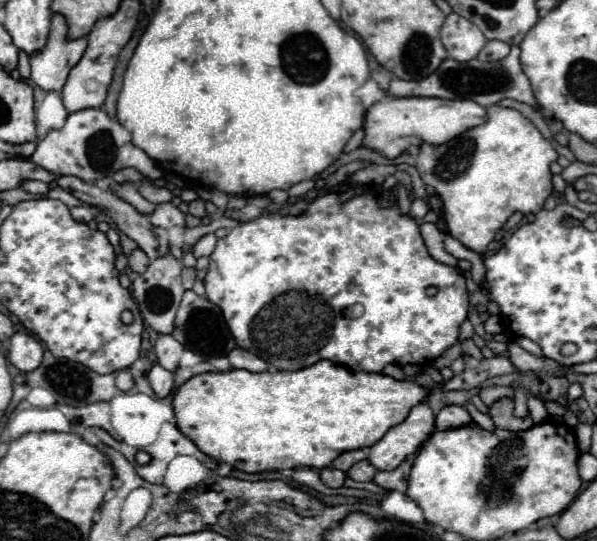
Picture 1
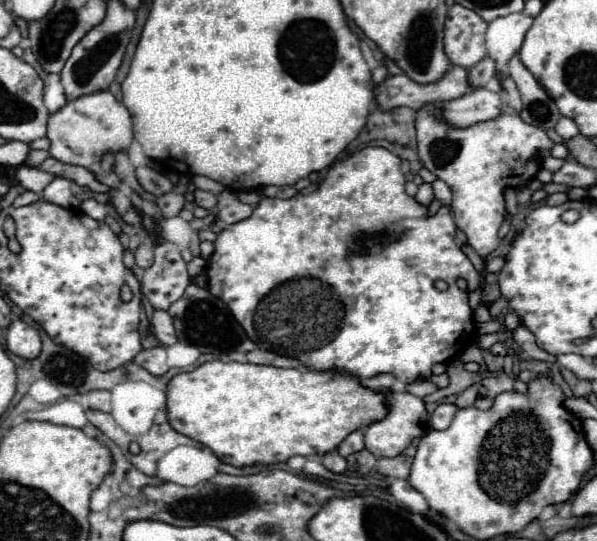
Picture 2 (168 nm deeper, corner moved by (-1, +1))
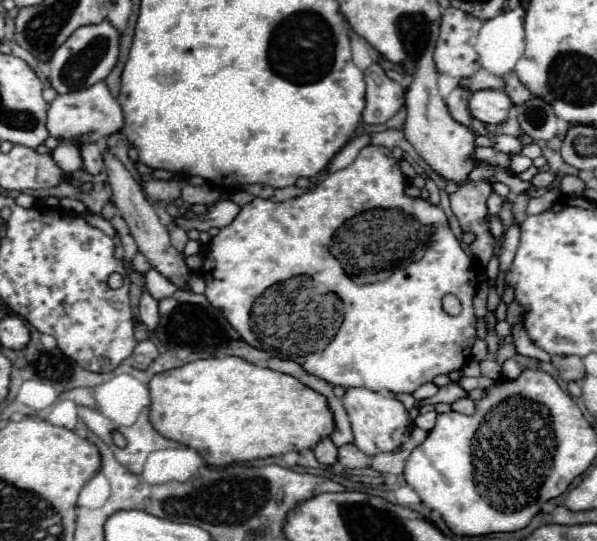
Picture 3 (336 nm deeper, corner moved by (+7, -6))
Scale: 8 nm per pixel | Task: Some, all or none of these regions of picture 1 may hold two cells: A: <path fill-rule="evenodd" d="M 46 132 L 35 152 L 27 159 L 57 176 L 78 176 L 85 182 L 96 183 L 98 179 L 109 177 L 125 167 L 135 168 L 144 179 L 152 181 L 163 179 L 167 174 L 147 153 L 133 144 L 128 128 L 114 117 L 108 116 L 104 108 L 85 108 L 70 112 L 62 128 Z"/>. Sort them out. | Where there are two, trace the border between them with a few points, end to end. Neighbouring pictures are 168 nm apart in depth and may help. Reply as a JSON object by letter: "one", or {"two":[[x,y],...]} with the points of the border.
{"A":"one"}

